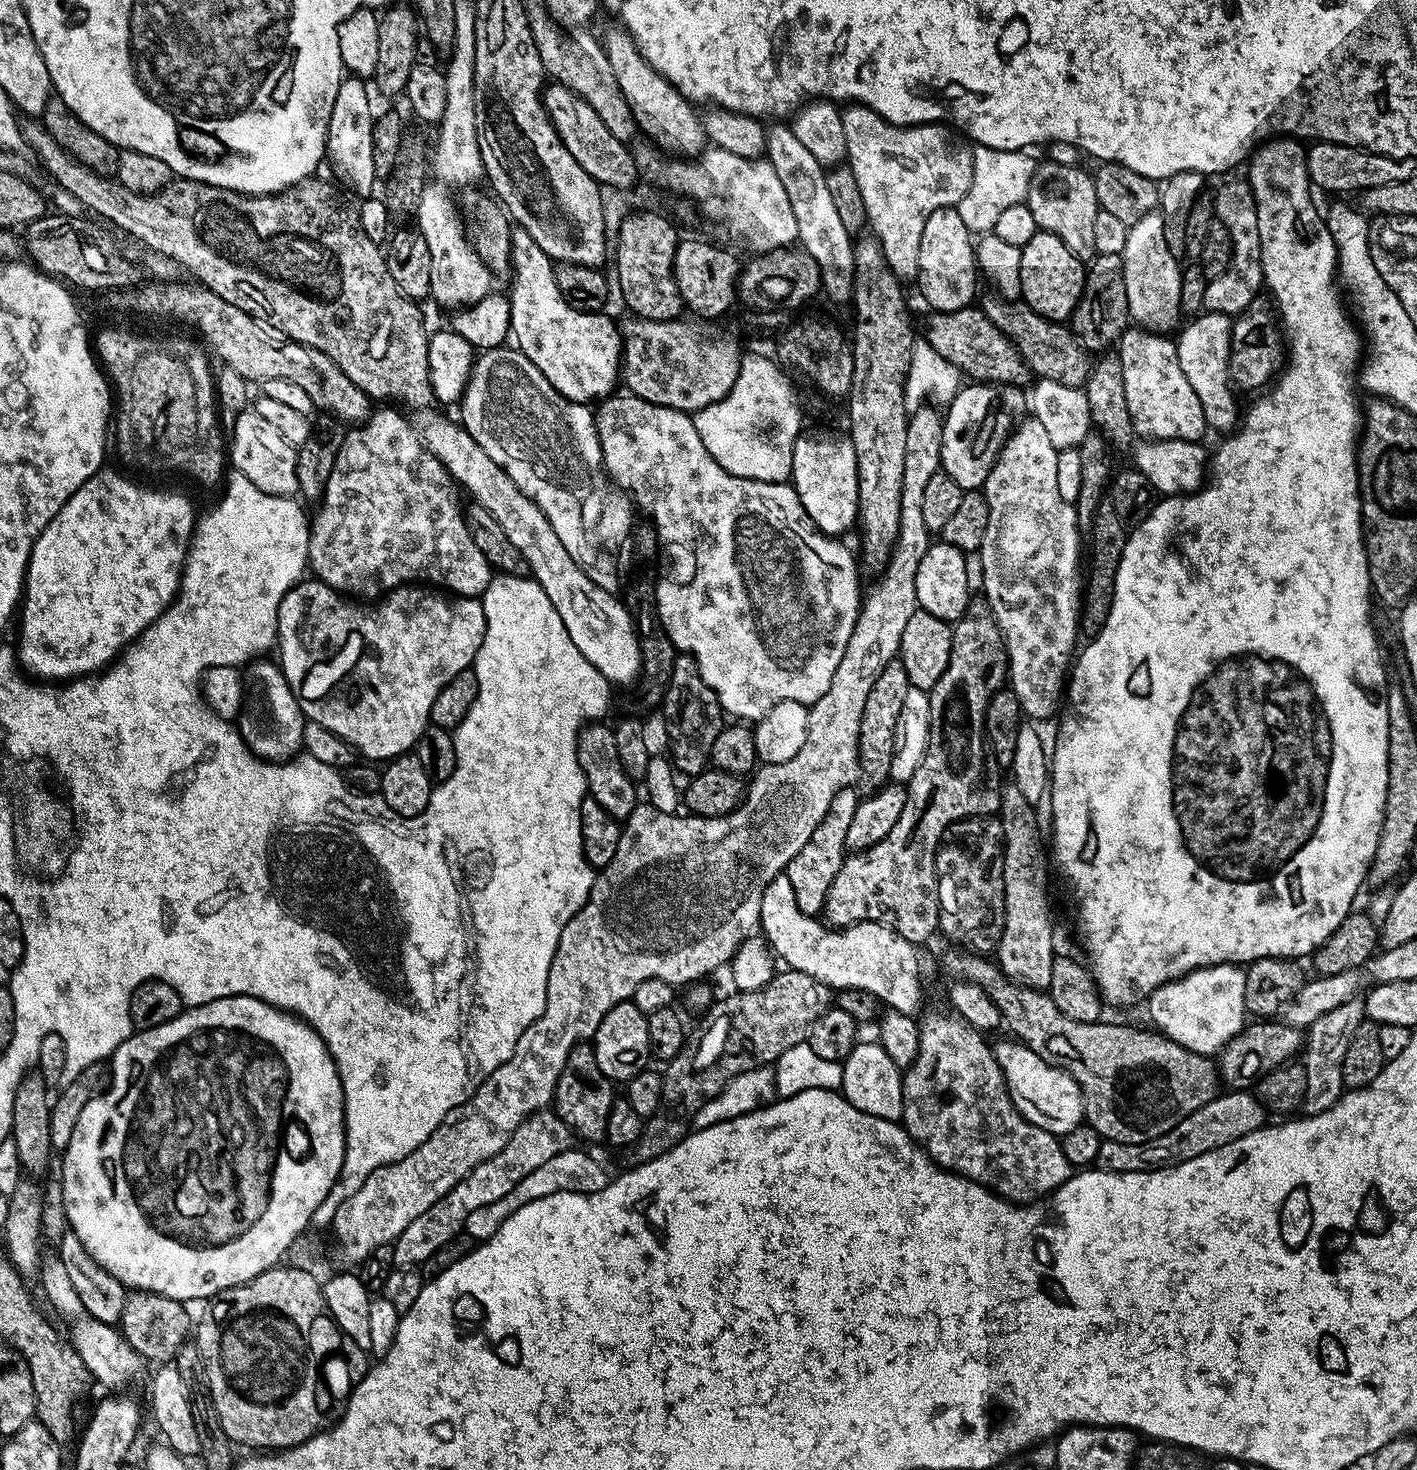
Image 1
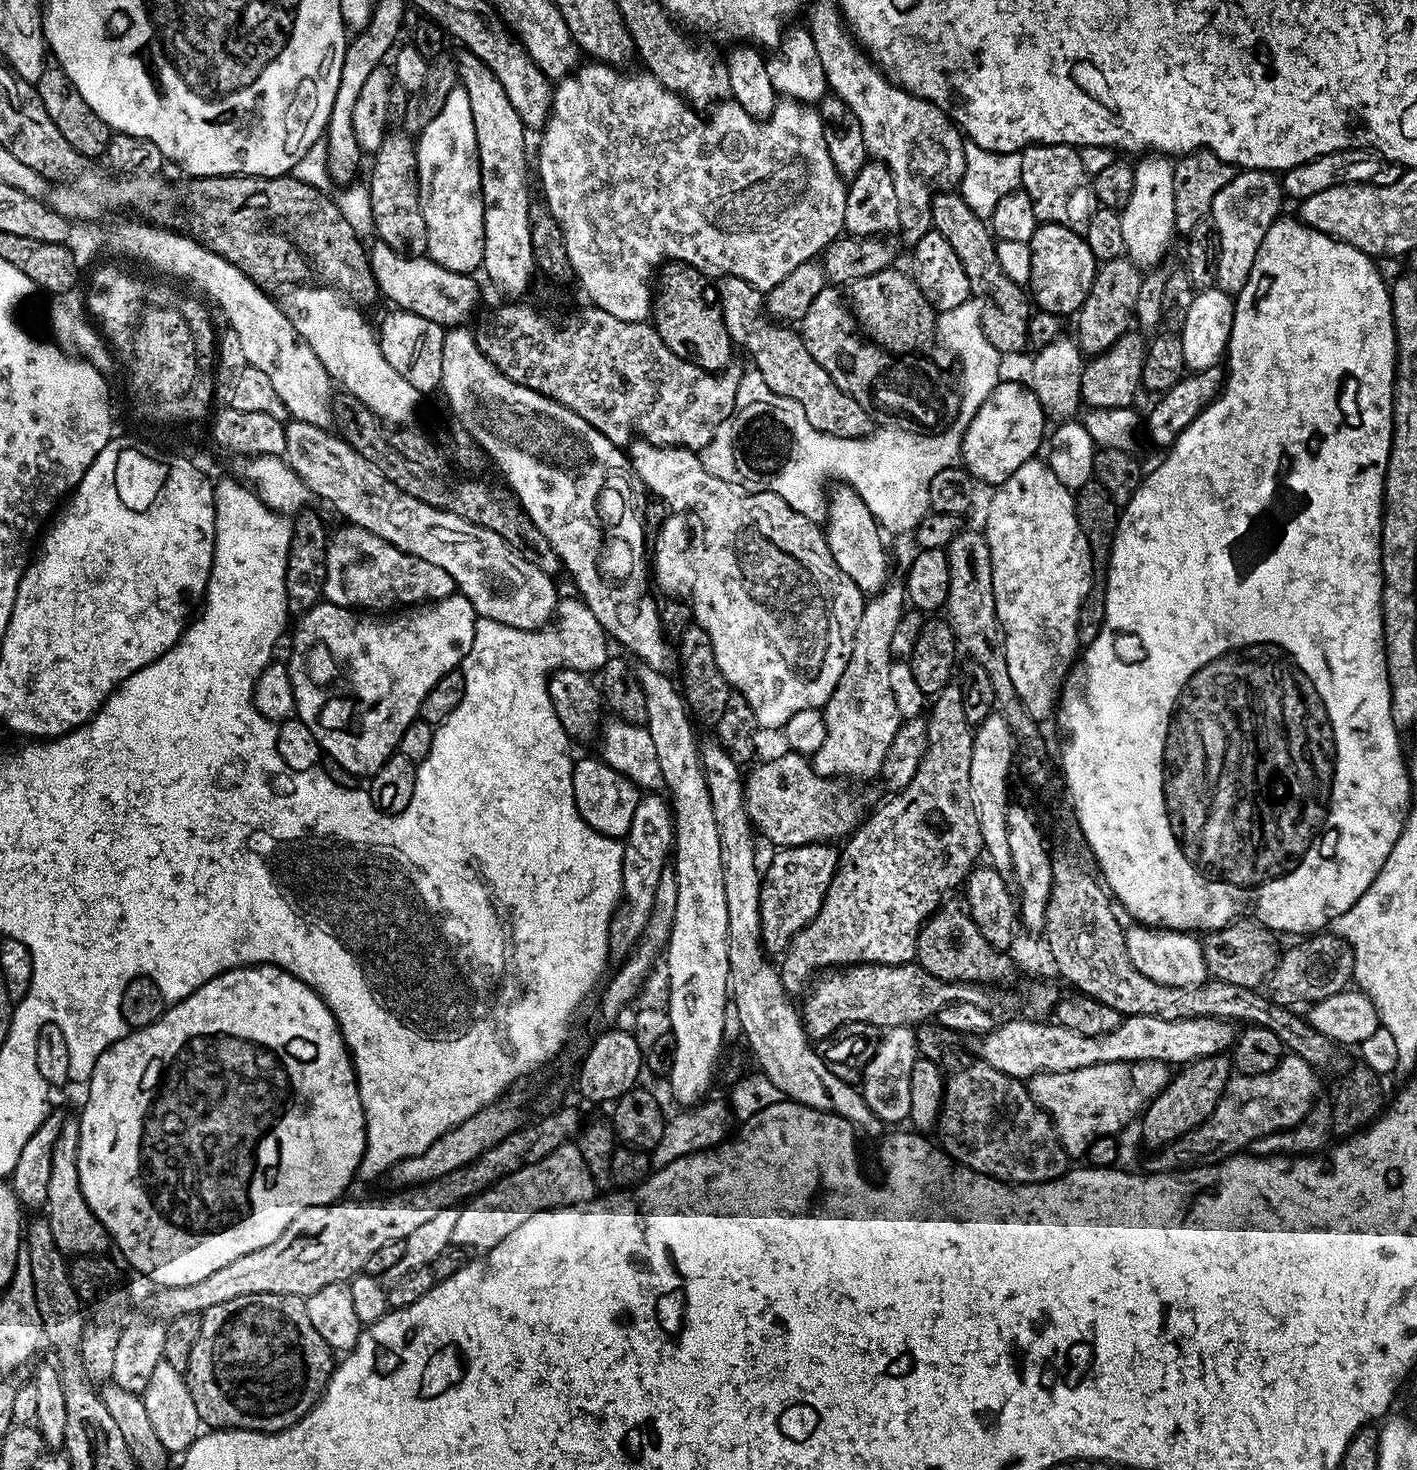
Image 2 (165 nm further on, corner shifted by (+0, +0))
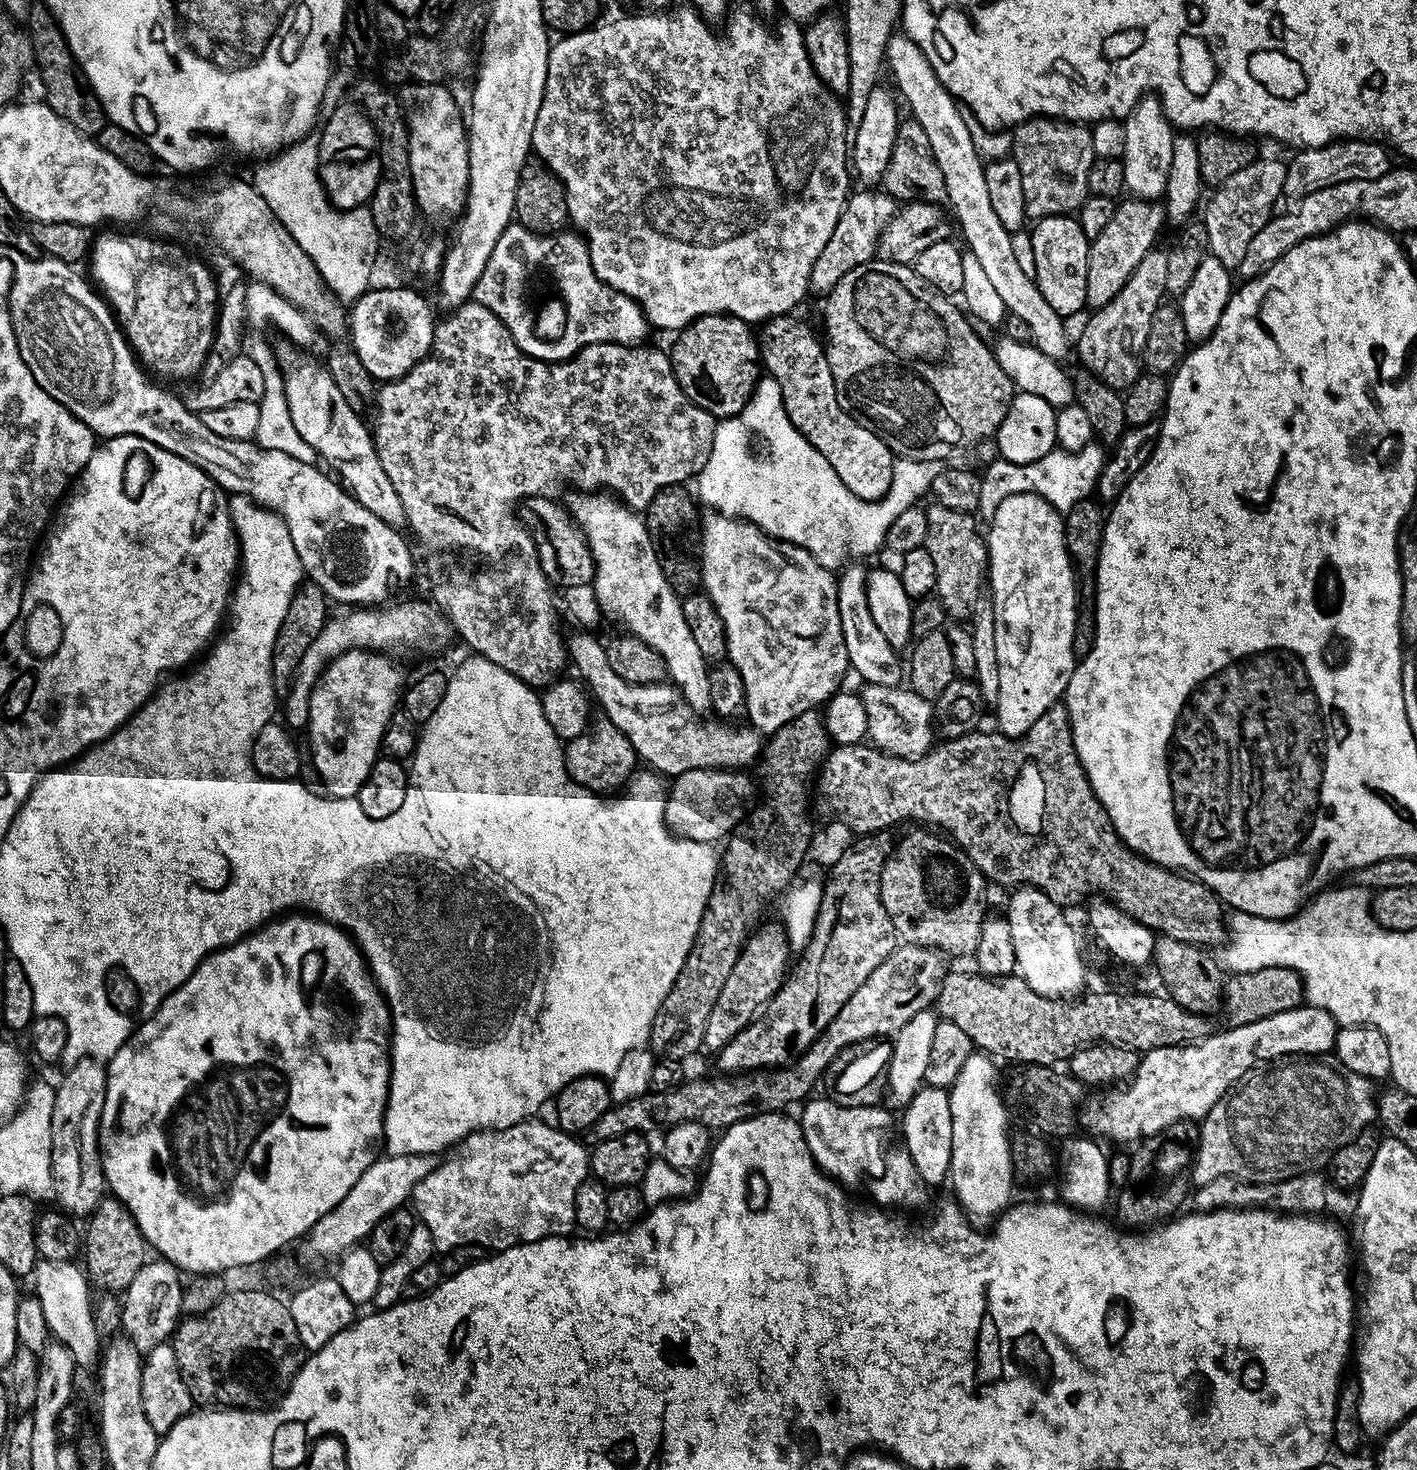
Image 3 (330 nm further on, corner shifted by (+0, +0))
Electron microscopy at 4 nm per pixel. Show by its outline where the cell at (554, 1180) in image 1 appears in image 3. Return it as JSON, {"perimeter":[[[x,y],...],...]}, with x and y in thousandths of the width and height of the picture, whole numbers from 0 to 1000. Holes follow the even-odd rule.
{"perimeter":[[[373,761],[359,767],[333,770],[331,773],[328,773],[324,779],[323,783],[325,784],[325,786],[319,786],[317,789],[311,788],[308,791],[308,795],[303,796],[303,799],[301,799],[301,801],[298,801],[298,804],[295,804],[295,807],[291,810],[289,819],[295,828],[296,832],[299,833],[301,837],[303,837],[305,848],[308,852],[313,853],[317,852],[319,849],[325,849],[327,846],[336,846],[340,850],[352,850],[354,849],[361,849],[364,846],[380,845],[386,841],[402,840],[402,836],[406,831],[405,829],[405,812],[408,812],[408,807],[411,803],[416,802],[416,800],[416,784],[414,780],[412,782],[406,776],[409,775],[406,772],[396,770],[394,767],[389,764],[387,765],[383,765],[381,761]]]}

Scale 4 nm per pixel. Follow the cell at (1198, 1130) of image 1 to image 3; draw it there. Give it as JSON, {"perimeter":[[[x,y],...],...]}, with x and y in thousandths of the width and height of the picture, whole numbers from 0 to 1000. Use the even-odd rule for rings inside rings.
{"perimeter":[[[909,720],[905,722],[892,722],[888,725],[883,727],[876,733],[874,733],[867,739],[866,744],[860,747],[857,752],[848,760],[848,769],[845,773],[844,783],[841,787],[840,795],[840,803],[842,806],[853,805],[857,804],[857,801],[874,801],[879,804],[884,805],[894,805],[900,800],[900,803],[909,803],[911,800],[917,800],[918,797],[932,796],[940,788],[940,785],[945,782],[950,777],[954,776],[966,767],[972,761],[972,744],[968,743],[969,735],[965,735],[963,732],[956,731],[950,728],[945,722],[936,724],[934,720]]]}

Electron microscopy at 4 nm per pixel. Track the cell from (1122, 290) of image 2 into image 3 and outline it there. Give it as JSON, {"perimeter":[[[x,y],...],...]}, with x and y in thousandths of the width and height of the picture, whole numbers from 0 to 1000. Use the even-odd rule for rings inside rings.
{"perimeter":[[[801,135],[791,135],[786,143],[786,148],[768,167],[768,180],[766,181],[766,207],[773,211],[781,208],[792,195],[800,186],[800,181],[809,176],[813,169],[817,168],[819,154],[822,154],[821,139],[812,136]]]}

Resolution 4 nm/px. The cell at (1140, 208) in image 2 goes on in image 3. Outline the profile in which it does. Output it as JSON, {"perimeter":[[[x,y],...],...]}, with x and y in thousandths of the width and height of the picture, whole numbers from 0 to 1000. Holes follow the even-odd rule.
{"perimeter":[[[815,64],[807,65],[797,79],[793,80],[792,84],[794,88],[794,103],[792,107],[794,129],[802,136],[818,137],[823,129],[823,121],[826,119],[826,107],[829,107],[829,94],[831,92],[823,80],[819,66]]]}

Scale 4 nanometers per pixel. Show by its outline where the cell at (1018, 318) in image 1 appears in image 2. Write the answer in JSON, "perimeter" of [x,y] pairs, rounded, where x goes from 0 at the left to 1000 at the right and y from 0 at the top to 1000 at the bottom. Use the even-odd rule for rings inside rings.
{"perimeter":[[[663,129],[658,135],[658,155],[662,159],[665,159],[668,162],[668,165],[670,165],[670,167],[673,167],[673,173],[676,173],[676,178],[679,181],[679,184],[682,184],[682,189],[685,192],[685,197],[686,198],[685,203],[692,207],[692,221],[697,232],[707,241],[720,239],[722,237],[725,237],[726,236],[725,218],[727,210],[725,211],[725,207],[727,210],[727,204],[721,194],[717,193],[713,189],[710,189],[710,184],[707,184],[707,180],[704,179],[703,163],[700,160],[699,154],[693,148],[687,146],[687,143],[685,143],[685,140],[682,140],[682,137],[678,135],[677,130]]]}

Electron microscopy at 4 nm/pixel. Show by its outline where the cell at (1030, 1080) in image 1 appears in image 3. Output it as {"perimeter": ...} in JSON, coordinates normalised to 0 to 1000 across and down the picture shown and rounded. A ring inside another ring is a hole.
{"perimeter":[[[915,684],[907,688],[896,690],[896,693],[888,693],[888,695],[867,698],[865,702],[856,701],[855,704],[850,707],[812,714],[804,719],[802,729],[791,739],[794,739],[791,743],[776,741],[773,744],[774,746],[769,745],[764,749],[761,756],[761,764],[765,767],[768,767],[771,770],[769,771],[773,774],[780,773],[782,776],[802,775],[802,776],[804,776],[805,773],[809,774],[814,770],[819,770],[820,768],[833,762],[846,763],[855,754],[857,750],[860,750],[860,747],[866,744],[867,739],[874,733],[879,732],[883,727],[887,726],[890,722],[900,722],[904,720],[934,719],[942,714],[944,701],[944,697],[942,693],[936,687],[925,684]]]}

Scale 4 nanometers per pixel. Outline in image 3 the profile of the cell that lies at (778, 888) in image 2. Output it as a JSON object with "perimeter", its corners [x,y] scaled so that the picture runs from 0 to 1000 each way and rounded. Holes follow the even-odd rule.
{"perimeter":[[[545,629],[541,629],[540,631],[534,631],[525,641],[522,651],[518,654],[518,660],[515,660],[515,665],[512,665],[512,669],[510,670],[507,680],[498,695],[496,710],[498,714],[507,714],[514,711],[527,697],[534,693],[542,680],[553,669],[558,659],[558,643],[554,635],[548,629],[548,631]]]}

